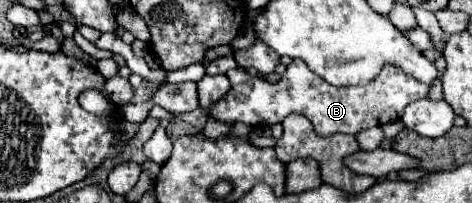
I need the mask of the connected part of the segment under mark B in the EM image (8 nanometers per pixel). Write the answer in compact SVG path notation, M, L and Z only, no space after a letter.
M292 59L276 85L260 77L248 75L240 67L230 69L226 77L230 79L232 87L226 97L218 99L214 107L206 111L206 117L228 125L246 123L250 127L272 127L274 123L282 123L284 117L288 117L290 113L300 113L312 121L318 135L356 135L358 131L396 121L402 117L406 105L424 99L430 93L428 85L398 71L396 67L384 67L378 79L374 79L374 83L368 83L366 87L334 87L322 77L314 75L300 59Z

